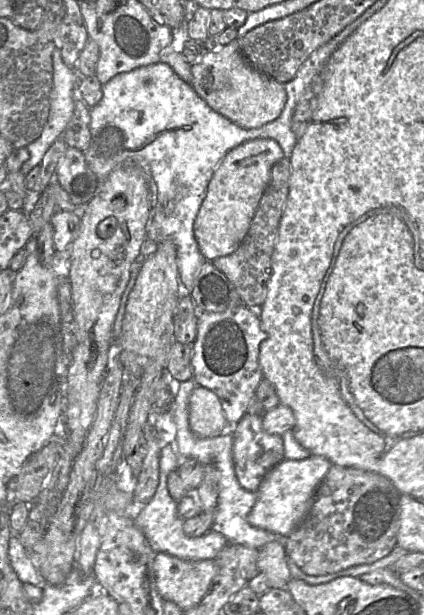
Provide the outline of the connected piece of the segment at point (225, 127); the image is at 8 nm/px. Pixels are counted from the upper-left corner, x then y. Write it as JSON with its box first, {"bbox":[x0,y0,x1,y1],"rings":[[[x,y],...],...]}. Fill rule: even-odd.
{"bbox":[84,17,360,292],"rings":[[[360,17],[313,51],[295,77],[284,84],[287,100],[280,116],[257,128],[240,127],[214,111],[166,63],[120,73],[102,85],[102,99],[90,110],[91,142],[84,158],[100,183],[122,164],[138,165],[146,175],[153,208],[147,239],[157,244],[171,241],[175,245],[183,292],[190,290],[205,261],[193,226],[217,166],[230,150],[257,138],[274,139],[283,150],[284,157],[289,158],[297,143],[292,130],[292,116],[297,103],[332,53],[359,26]]]}

